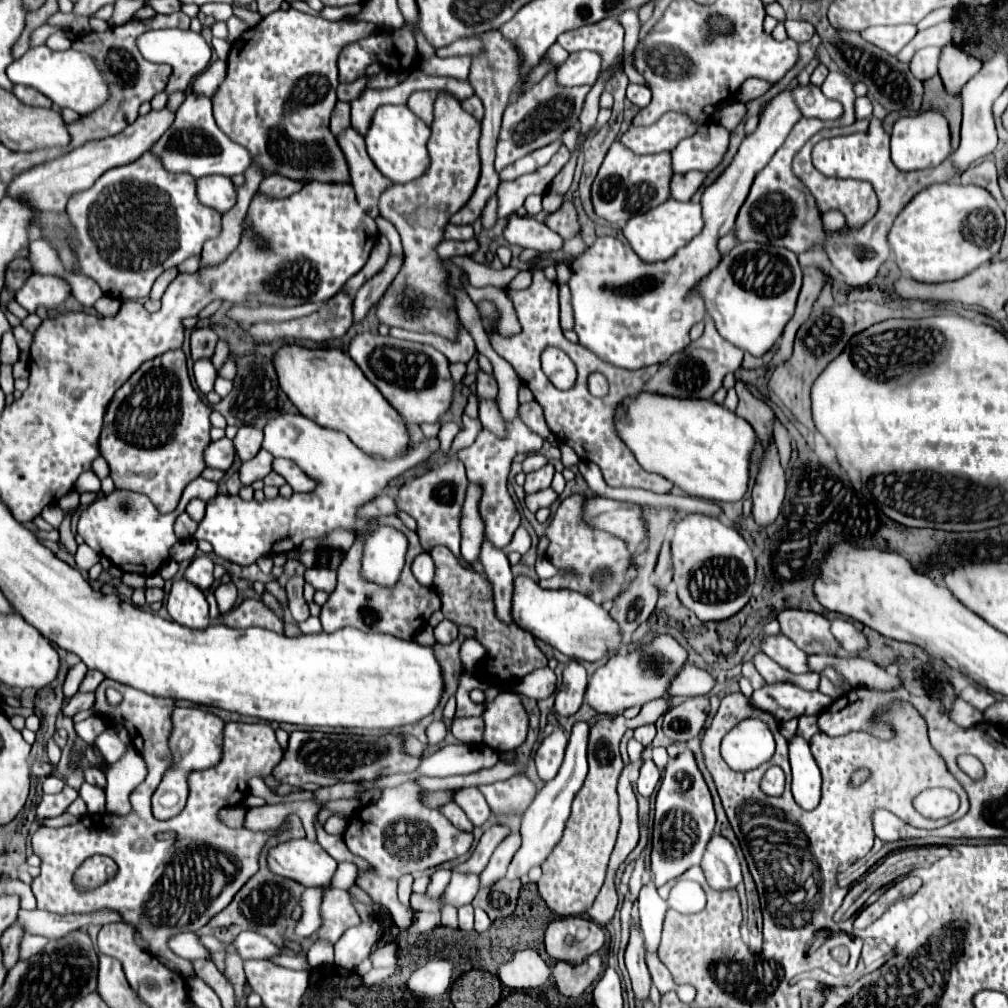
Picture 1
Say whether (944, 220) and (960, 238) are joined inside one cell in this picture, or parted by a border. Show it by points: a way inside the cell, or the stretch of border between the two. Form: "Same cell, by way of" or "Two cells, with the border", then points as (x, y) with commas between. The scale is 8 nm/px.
Same cell, by way of (948, 232)

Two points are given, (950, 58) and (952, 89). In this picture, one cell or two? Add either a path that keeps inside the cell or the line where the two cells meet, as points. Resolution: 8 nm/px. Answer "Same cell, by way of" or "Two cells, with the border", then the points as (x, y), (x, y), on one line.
Same cell, by way of (955, 74)

